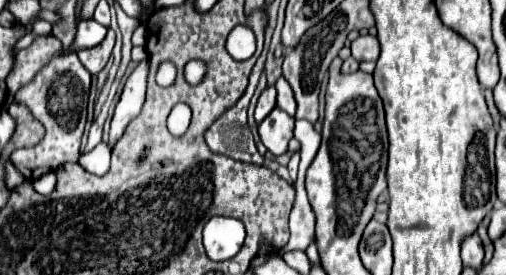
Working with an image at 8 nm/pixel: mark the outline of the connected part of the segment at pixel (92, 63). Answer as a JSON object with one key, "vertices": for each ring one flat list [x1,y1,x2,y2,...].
{"vertices":[[109,28,107,36,101,44,97,44,93,48,87,48,87,50,79,50,81,64,91,72,91,76,97,76,105,68,113,46,115,46,115,32]]}

